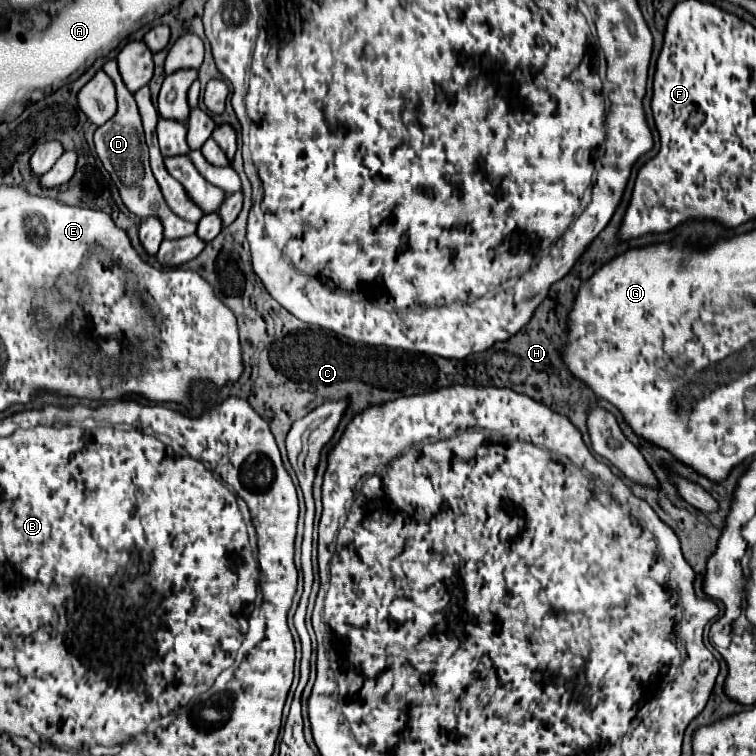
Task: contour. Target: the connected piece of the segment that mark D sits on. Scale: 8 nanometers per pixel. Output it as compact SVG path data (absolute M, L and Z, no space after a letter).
M107 61L103 65L103 71L113 79L115 89L117 89L117 113L113 115L111 121L107 121L105 125L97 127L93 141L95 141L95 151L97 157L101 159L103 167L107 169L107 173L111 175L111 181L115 183L115 187L121 193L121 199L125 203L125 207L129 209L129 213L137 215L139 219L147 219L147 217L157 217L163 223L163 237L165 239L181 239L187 235L193 235L197 225L189 223L185 219L181 219L179 215L175 215L167 203L163 201L163 195L159 191L159 185L155 183L155 177L151 173L149 167L149 151L147 145L143 141L143 127L141 127L141 117L139 117L139 109L137 103L133 99L133 93L127 91L127 87L123 85L119 71L117 71L117 63L115 61Z

